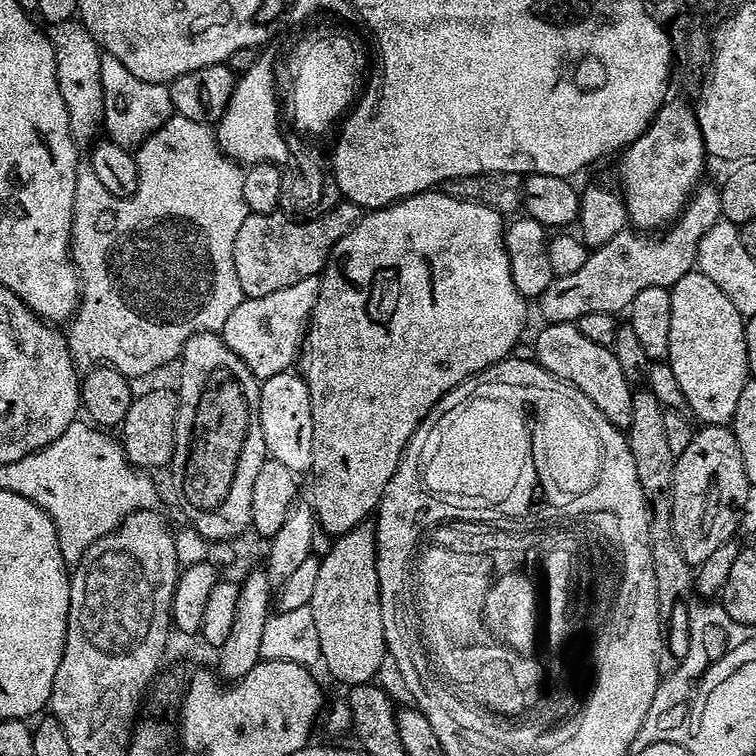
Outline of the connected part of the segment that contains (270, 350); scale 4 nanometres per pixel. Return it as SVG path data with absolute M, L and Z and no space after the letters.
M311 276L302 278L302 282L294 282L294 286L286 286L286 290L274 290L274 294L266 294L262 298L245 298L238 306L234 306L230 318L226 318L224 323L222 335L226 346L230 346L230 350L234 350L234 354L238 354L238 358L242 358L242 362L246 362L249 370L261 381L279 372L289 371L293 367L292 359L301 355L314 302L318 302L319 289L319 276Z

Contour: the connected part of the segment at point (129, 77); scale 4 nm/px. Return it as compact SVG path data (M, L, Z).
M104 54L101 55L102 66L102 98L104 99L104 119L102 128L107 139L114 141L118 146L129 150L136 150L144 140L163 126L174 113L168 84L155 84L154 82L142 82L135 74L130 74L118 58Z

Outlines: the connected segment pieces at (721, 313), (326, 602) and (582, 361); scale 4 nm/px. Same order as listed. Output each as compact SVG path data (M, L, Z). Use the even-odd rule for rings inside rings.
M699 270L687 272L670 289L670 346L666 362L674 370L678 378L678 386L682 386L682 394L686 394L686 402L690 402L690 410L694 410L696 420L704 426L724 426L734 414L734 406L738 406L738 398L742 395L742 386L748 381L748 359L746 358L746 338L744 337L745 317L734 310L734 305L706 274Z
M365 522L354 526L346 534L335 537L331 541L332 549L328 553L320 556L320 565L318 566L318 579L314 585L314 598L311 602L312 613L314 614L314 626L318 630L318 642L320 643L320 659L323 667L328 667L328 672L343 686L354 684L371 684L378 674L378 666L382 663L382 658L386 654L386 645L384 643L384 623L382 622L382 606L380 605L380 583L378 582L378 562L376 561L376 525L372 522Z
M545 323L543 327L536 336L536 363L541 364L558 379L577 388L582 394L586 394L586 398L590 398L590 402L598 406L605 420L609 420L616 428L626 430L630 426L630 417L634 411L634 388L628 383L626 374L622 374L622 366L618 366L618 358L614 358L611 348L598 346L598 342L590 342L590 338L585 338L575 323Z

